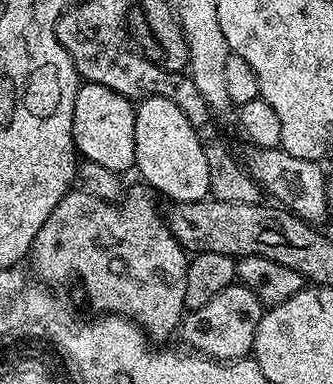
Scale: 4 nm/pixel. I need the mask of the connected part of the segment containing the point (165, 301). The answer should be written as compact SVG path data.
M148 187L133 188L124 193L120 203L100 200L82 192L70 190L51 210L51 218L43 222L35 234L31 261L36 279L46 285L78 284L85 300L97 314L123 316L145 329L153 342L165 342L169 335L180 329L186 315L187 266L190 257L165 224L162 209L157 209L158 197Z

